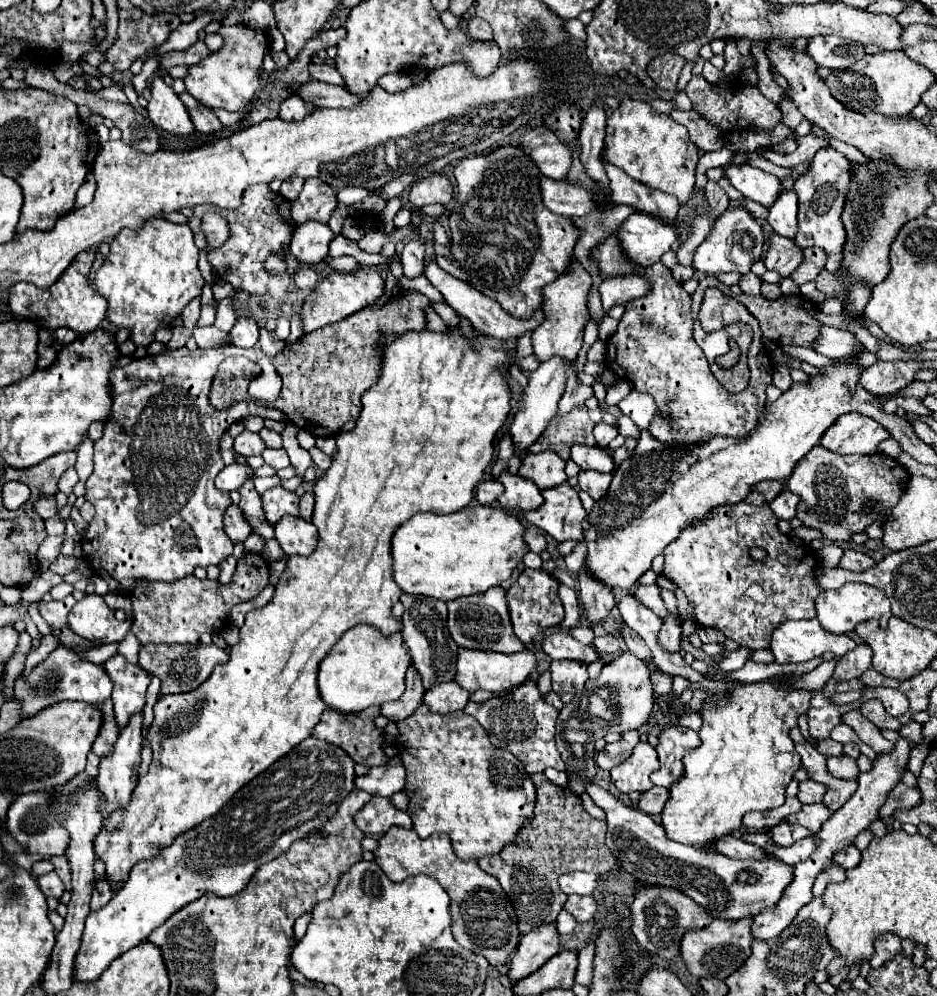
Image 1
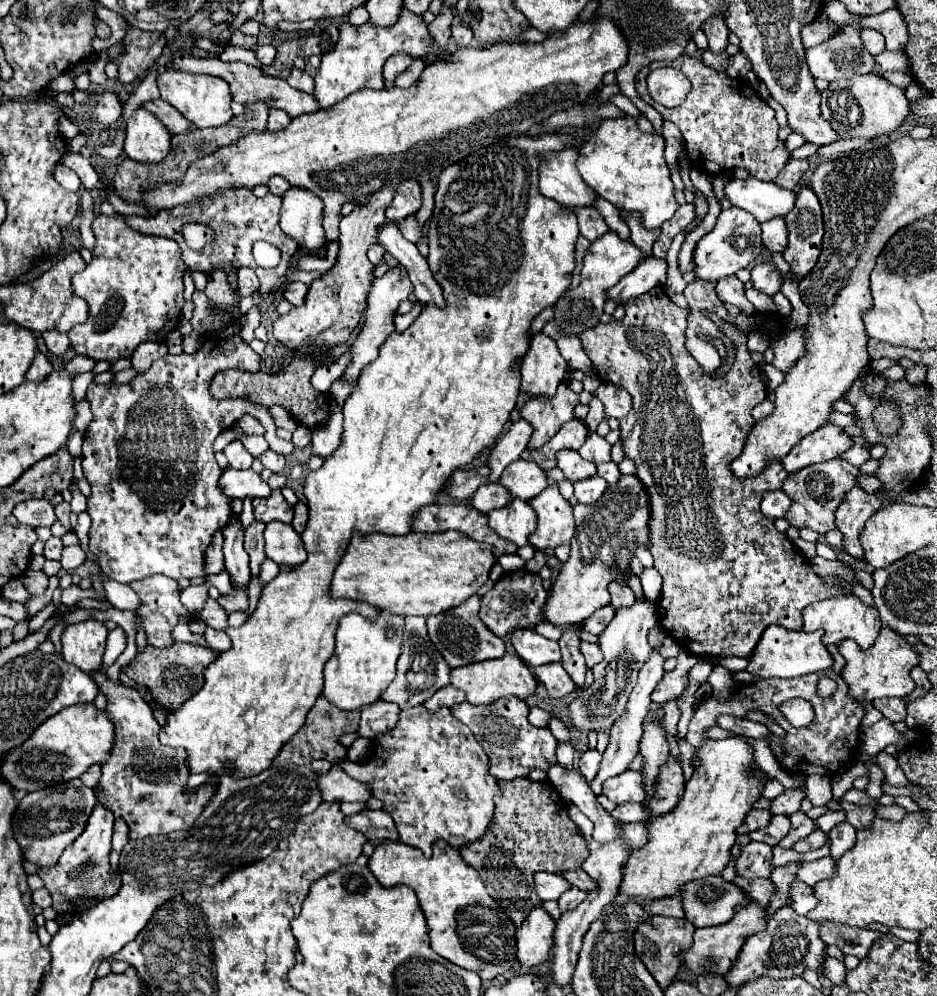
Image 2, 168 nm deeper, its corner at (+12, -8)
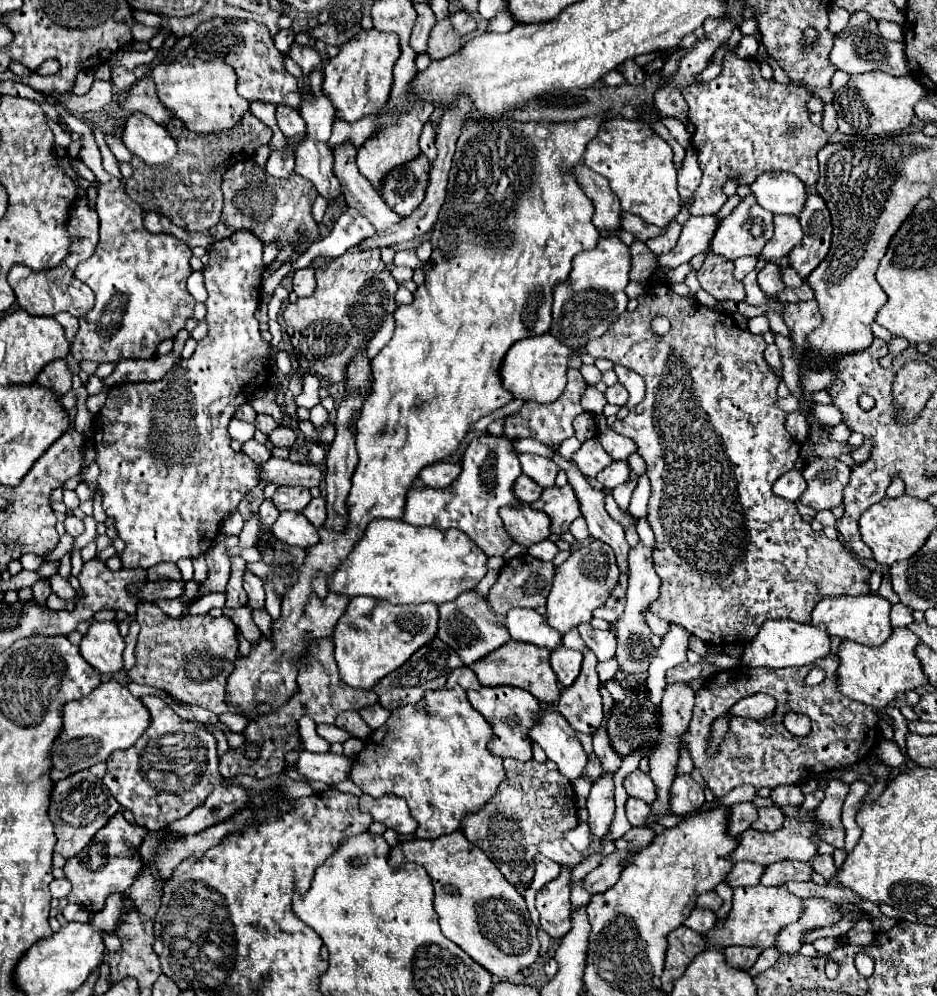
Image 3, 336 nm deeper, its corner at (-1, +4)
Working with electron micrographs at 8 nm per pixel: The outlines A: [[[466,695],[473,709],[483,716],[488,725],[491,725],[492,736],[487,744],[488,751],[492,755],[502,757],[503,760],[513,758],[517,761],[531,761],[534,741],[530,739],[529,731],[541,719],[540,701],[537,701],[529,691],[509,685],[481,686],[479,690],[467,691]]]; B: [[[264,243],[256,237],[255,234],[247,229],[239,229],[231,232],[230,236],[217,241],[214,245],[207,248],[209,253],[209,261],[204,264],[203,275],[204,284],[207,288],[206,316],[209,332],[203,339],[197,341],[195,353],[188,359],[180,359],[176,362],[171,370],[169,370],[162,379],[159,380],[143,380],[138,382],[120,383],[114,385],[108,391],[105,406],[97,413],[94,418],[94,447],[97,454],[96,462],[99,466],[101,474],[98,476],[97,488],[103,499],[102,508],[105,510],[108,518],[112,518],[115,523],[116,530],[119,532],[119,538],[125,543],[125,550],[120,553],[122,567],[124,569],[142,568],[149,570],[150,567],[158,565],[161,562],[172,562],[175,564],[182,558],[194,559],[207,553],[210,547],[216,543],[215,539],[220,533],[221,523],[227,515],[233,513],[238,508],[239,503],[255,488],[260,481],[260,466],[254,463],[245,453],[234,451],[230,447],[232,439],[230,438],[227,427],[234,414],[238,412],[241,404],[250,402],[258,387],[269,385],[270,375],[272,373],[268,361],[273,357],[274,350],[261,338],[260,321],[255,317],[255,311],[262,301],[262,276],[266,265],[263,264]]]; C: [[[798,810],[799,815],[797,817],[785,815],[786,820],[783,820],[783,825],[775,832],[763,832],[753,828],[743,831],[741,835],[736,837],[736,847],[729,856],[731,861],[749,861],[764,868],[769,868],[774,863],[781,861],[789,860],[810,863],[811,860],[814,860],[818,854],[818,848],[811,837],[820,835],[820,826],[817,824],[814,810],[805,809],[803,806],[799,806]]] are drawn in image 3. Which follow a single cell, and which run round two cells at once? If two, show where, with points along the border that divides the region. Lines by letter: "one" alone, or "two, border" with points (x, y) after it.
A: one
B: one
C: one

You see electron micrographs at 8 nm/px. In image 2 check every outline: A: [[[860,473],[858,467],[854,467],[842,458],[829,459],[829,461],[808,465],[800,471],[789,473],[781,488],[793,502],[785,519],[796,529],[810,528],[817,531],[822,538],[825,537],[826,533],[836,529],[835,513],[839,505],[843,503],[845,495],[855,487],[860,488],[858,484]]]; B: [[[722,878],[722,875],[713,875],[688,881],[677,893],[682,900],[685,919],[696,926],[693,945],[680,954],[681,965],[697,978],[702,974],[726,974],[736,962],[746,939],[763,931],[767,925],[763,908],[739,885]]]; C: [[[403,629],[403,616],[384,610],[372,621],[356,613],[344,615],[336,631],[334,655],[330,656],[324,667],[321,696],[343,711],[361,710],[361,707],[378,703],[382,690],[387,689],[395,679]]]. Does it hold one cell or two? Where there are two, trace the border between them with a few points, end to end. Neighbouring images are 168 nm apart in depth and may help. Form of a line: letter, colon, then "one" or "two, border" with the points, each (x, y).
A: one
B: two, border (753, 902), (738, 907), (733, 916), (726, 922), (696, 928)
C: one

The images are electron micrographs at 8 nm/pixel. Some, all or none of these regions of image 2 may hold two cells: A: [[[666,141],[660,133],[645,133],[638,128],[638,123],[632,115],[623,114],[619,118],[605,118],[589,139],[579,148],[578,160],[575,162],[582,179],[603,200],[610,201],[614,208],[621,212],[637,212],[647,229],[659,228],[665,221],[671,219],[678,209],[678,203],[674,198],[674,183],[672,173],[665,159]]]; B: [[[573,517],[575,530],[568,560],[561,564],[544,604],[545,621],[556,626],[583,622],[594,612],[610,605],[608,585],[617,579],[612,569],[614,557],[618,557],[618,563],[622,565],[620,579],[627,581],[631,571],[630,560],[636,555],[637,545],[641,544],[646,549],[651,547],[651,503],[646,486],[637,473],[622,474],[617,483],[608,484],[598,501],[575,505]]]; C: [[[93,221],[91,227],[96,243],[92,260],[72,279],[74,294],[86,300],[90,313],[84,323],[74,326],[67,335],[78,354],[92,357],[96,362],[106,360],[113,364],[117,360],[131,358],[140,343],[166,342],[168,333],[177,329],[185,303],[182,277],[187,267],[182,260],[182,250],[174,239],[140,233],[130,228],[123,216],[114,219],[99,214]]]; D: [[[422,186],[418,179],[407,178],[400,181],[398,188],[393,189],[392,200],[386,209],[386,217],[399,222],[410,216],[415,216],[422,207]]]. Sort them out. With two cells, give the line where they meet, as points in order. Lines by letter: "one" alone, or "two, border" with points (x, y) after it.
A: one
B: one
C: one
D: one

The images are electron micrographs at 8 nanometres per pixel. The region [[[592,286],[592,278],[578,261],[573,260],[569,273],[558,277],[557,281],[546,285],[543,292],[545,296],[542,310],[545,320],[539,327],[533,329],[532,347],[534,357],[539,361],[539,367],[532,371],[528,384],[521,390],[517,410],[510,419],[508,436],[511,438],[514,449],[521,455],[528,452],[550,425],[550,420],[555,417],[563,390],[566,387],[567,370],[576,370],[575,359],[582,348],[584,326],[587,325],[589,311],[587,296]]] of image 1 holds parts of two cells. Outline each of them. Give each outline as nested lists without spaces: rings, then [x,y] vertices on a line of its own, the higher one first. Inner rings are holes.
[[[575,259],[570,265],[569,273],[565,273],[565,276],[558,277],[557,281],[546,285],[543,292],[545,300],[541,307],[545,313],[545,320],[539,327],[533,329],[531,335],[533,355],[539,363],[549,361],[555,356],[561,357],[565,364],[575,362],[578,351],[582,348],[584,326],[588,322],[587,296],[589,296],[591,286],[590,274]]]
[[[552,357],[549,361],[540,363],[536,371],[532,371],[528,384],[521,390],[517,410],[510,419],[508,436],[511,438],[514,449],[521,455],[528,452],[528,448],[534,444],[550,425],[550,420],[555,417],[563,390],[566,387],[567,370],[576,370],[576,362],[565,364],[561,357]]]

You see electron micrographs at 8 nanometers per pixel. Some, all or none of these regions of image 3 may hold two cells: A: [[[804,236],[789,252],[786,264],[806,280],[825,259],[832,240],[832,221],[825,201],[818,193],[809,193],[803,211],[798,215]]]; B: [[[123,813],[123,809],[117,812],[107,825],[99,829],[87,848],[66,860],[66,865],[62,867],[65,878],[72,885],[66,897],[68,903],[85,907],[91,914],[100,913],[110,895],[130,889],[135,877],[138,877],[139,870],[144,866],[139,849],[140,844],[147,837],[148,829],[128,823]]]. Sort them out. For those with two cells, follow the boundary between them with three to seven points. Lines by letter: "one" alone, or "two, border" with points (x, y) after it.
A: one
B: one

